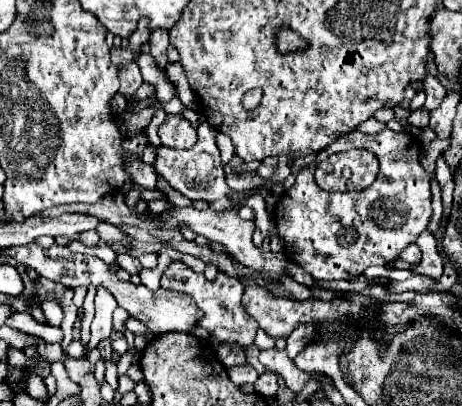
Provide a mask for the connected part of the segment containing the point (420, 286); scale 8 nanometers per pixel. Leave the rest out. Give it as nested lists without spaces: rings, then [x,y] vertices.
[[[413,275],[405,281],[395,281],[387,289],[391,293],[403,293],[406,291],[415,291],[416,293],[429,293],[434,286],[435,280],[428,276]]]

